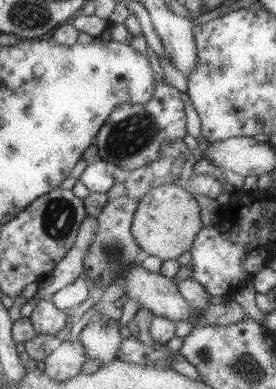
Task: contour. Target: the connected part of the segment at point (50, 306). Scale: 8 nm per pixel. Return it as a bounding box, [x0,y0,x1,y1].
[28,298,68,336]

